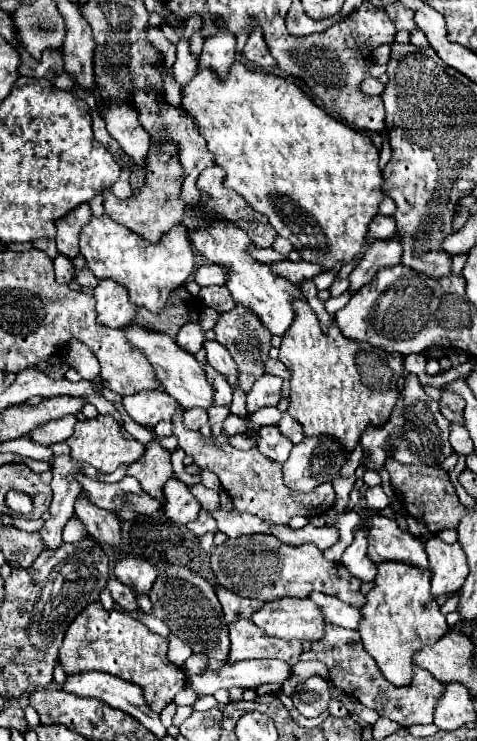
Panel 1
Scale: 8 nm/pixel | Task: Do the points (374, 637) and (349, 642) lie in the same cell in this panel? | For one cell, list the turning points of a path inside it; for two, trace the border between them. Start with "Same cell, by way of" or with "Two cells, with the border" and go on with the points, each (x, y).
Two cells, with the border (359, 631), (359, 637), (362, 639), (366, 652), (376, 661), (376, 666), (380, 669), (382, 676), (390, 684), (399, 687), (410, 685), (415, 665)

